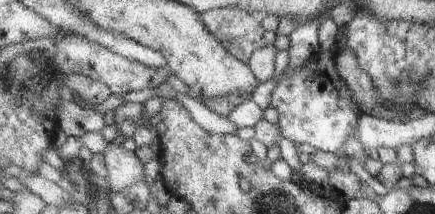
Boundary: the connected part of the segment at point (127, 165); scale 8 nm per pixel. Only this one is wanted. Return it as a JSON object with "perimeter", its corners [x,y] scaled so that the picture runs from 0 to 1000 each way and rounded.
{"perimeter":[[[276,645],[251,668],[239,710],[260,879],[267,897],[283,902],[315,855],[333,855],[333,776],[320,748],[310,706],[283,687]]]}

